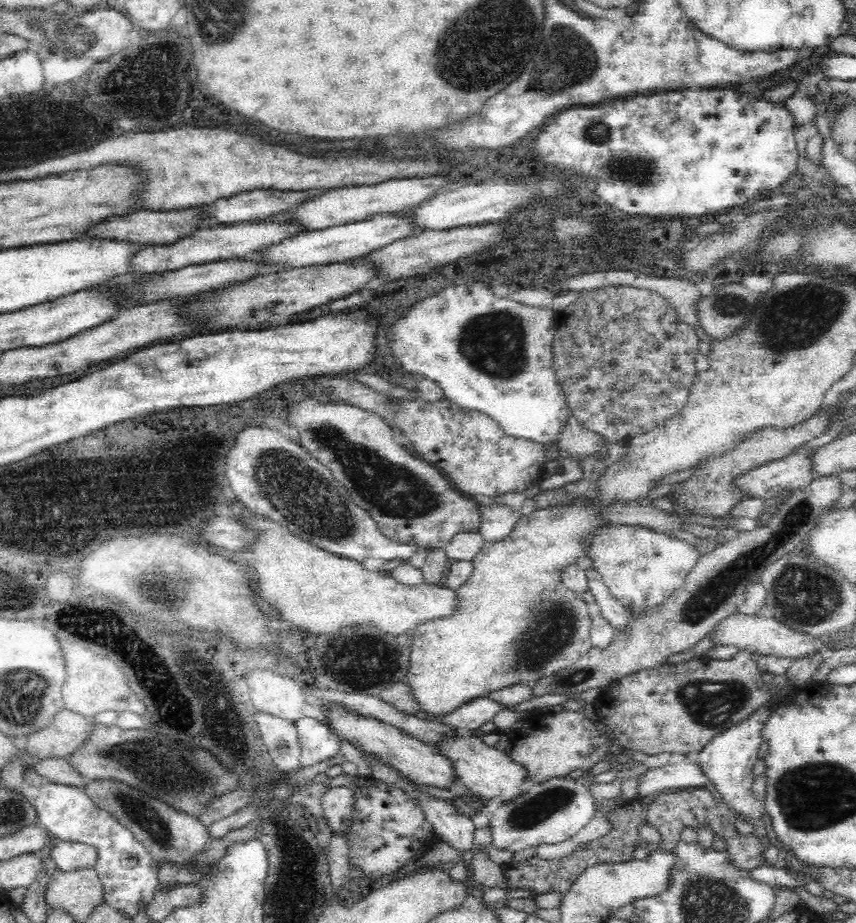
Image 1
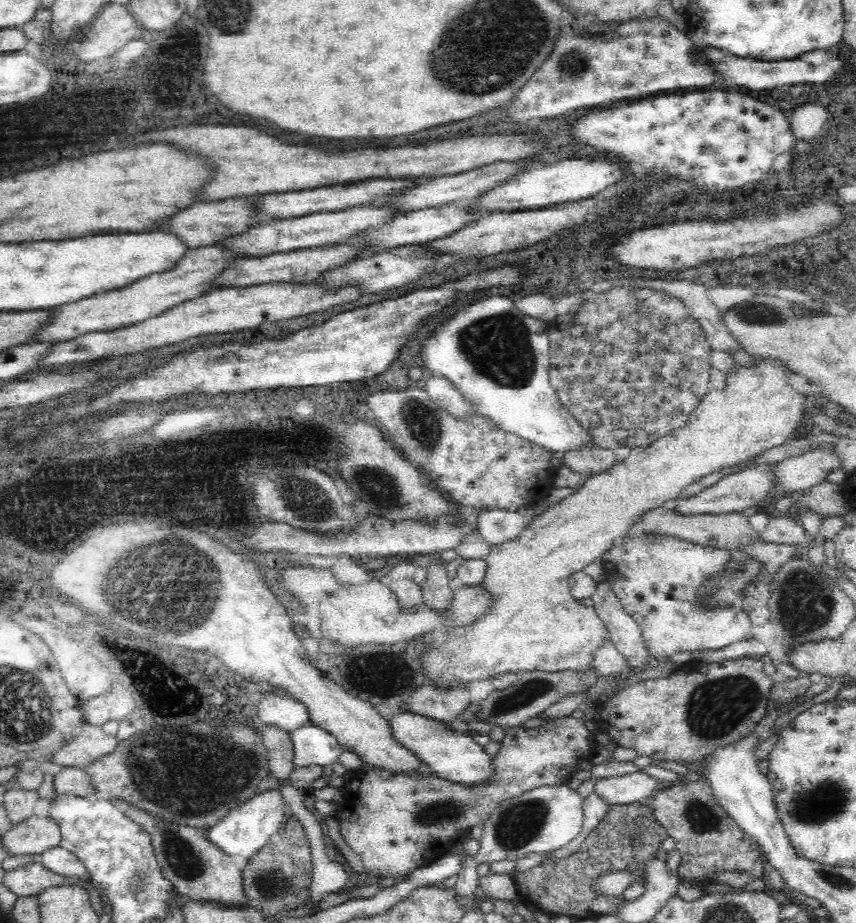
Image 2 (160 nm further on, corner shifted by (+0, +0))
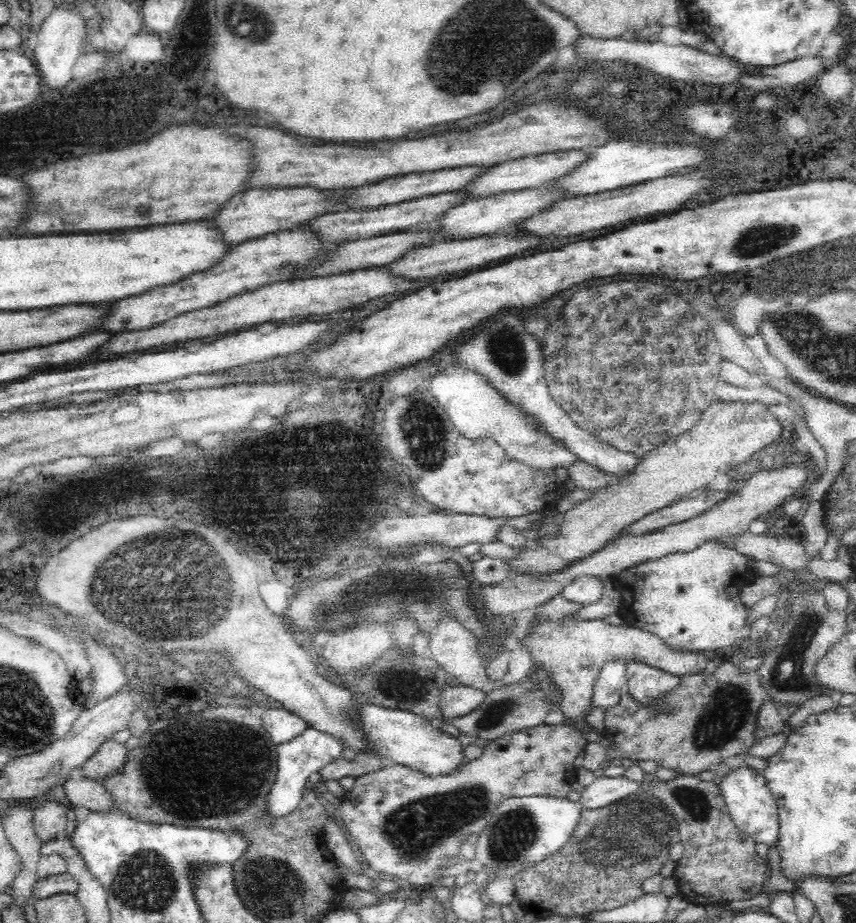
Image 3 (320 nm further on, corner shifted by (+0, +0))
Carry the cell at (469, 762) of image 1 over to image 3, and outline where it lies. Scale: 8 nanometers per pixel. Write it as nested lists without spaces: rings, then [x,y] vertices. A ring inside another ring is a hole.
[[[372,701],[360,708],[363,730],[379,756],[430,776],[450,776],[468,764],[462,741],[438,730],[436,722],[404,709],[391,709]]]

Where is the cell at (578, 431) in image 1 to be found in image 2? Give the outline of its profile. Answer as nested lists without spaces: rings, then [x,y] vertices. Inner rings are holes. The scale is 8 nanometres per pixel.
[[[584,443],[578,450],[570,450],[563,457],[564,465],[575,472],[581,474],[596,475],[600,472],[612,468],[616,464],[615,456],[612,451],[602,449],[596,443]]]

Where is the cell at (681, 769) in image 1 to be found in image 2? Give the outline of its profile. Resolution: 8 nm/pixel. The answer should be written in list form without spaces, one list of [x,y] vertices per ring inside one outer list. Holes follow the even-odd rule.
[[[635,771],[624,776],[602,778],[595,781],[594,790],[605,804],[634,804],[648,797],[655,798],[663,786],[658,780],[644,771]]]

